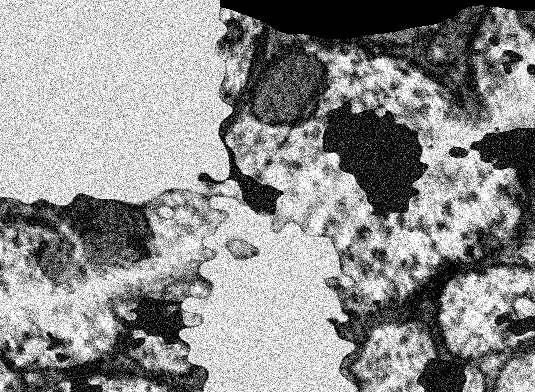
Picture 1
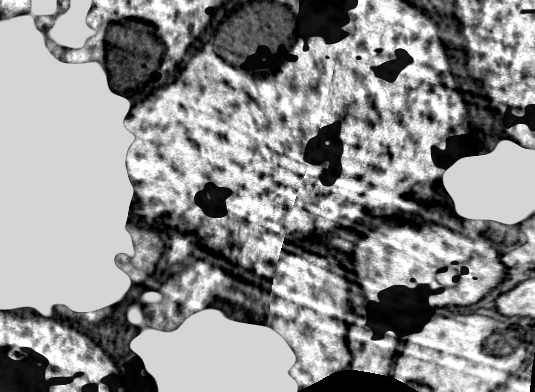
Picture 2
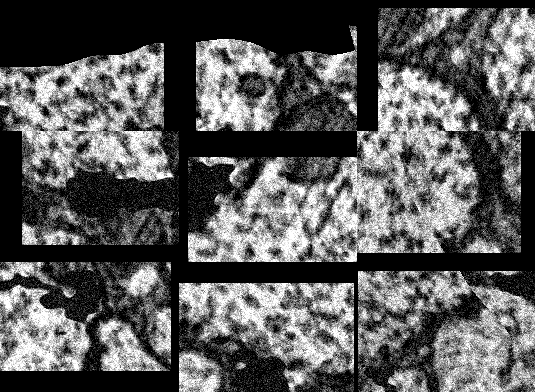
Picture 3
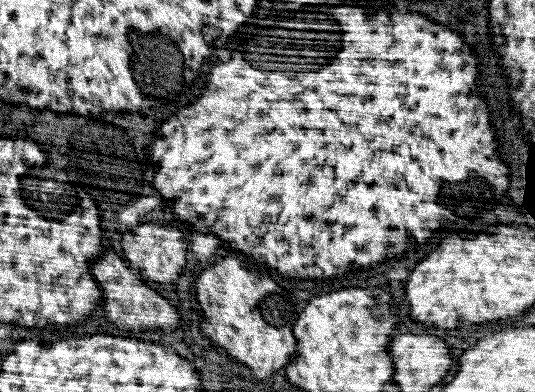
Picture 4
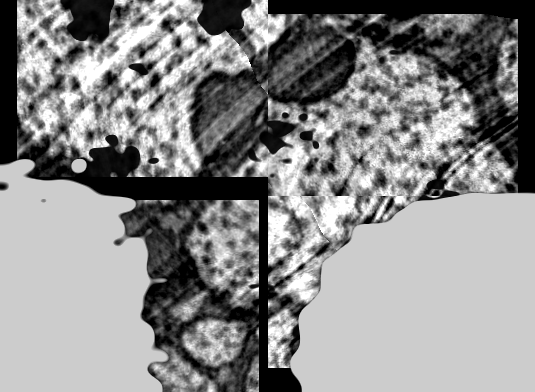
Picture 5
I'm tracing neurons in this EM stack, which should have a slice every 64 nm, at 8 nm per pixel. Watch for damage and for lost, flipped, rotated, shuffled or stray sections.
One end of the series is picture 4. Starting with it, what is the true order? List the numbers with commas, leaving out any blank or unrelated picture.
4, 5, 2, 1, 3

